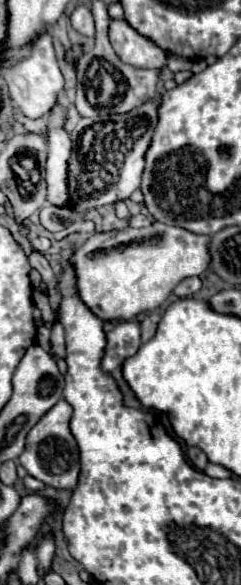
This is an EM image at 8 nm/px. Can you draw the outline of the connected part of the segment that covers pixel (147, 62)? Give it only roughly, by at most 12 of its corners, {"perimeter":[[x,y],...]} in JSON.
{"perimeter":[[111,20],[115,54],[135,68],[163,68],[167,52]]}

